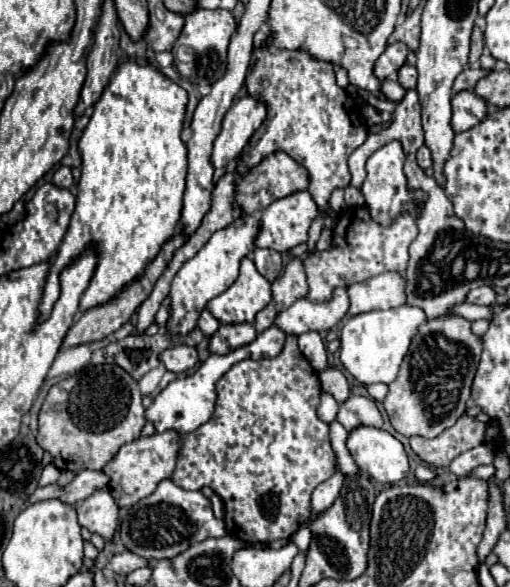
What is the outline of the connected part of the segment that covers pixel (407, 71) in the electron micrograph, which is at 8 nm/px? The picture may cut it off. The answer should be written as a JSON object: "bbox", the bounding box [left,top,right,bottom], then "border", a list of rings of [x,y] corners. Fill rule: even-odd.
{"bbox":[398,64,418,90],"border":[[[404,64],[400,70],[398,70],[398,82],[410,90],[410,88],[416,88],[416,78],[418,78],[418,72],[416,72],[416,66],[410,66],[410,64]]]}

